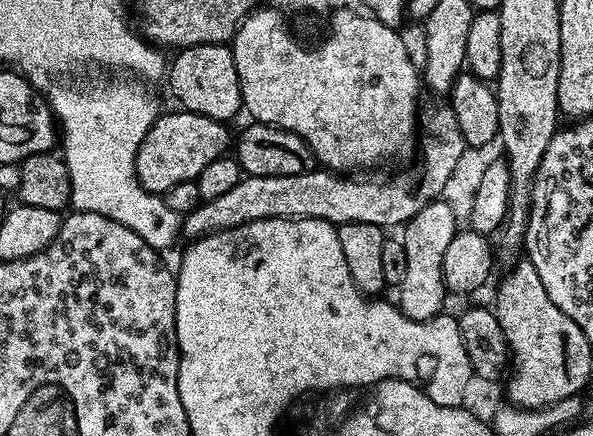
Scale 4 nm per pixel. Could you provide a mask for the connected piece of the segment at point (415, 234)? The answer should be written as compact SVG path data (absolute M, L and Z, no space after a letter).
M440 198L426 204L412 220L408 220L401 232L405 246L406 273L405 282L397 286L399 300L397 306L409 318L414 320L432 320L443 311L443 300L449 293L443 280L442 262L445 248L452 242L457 231L455 212Z

